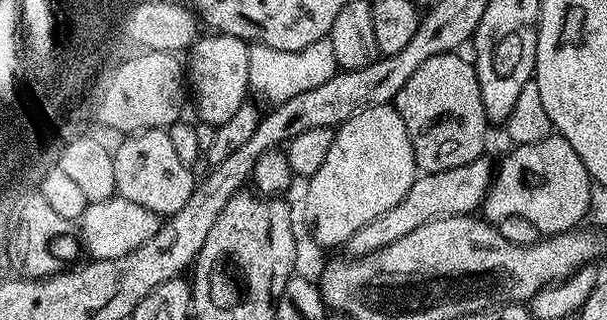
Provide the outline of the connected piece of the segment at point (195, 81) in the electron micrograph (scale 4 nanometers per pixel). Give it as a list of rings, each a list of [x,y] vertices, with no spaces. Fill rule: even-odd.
[[[213,32],[212,37],[201,36],[191,46],[186,57],[186,81],[190,86],[190,101],[196,104],[196,117],[218,126],[234,116],[249,96],[247,55],[249,42],[228,33]]]

